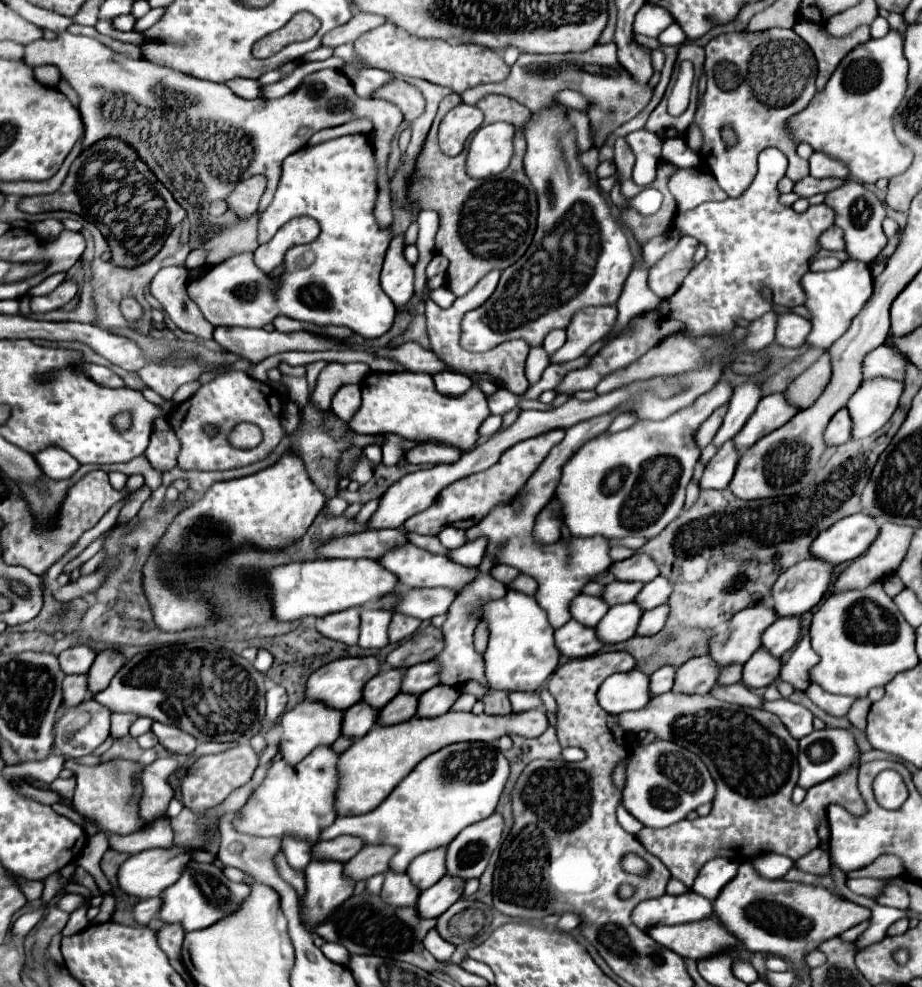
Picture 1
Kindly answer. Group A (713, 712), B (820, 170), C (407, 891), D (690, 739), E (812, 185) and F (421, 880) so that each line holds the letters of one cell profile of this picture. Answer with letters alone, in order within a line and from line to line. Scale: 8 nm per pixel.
A D
B
C
E
F

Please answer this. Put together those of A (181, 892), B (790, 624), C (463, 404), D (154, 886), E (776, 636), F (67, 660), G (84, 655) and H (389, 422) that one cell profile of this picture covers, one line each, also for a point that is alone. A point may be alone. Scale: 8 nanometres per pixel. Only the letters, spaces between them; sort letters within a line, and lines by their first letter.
A
B E
C H
D
F G

